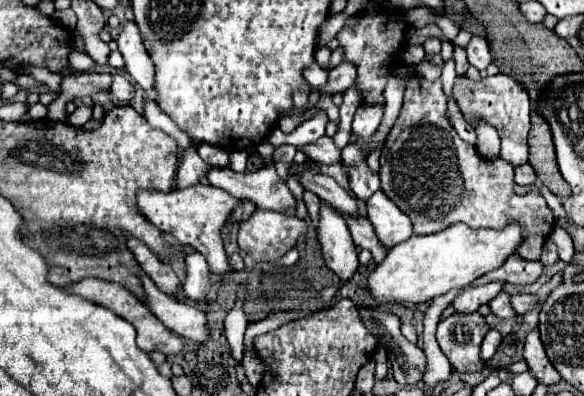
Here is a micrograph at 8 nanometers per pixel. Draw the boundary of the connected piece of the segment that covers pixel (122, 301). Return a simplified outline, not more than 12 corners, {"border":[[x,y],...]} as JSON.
{"border":[[84,279],[64,291],[126,319],[142,351],[182,353],[182,341],[118,283]]}

